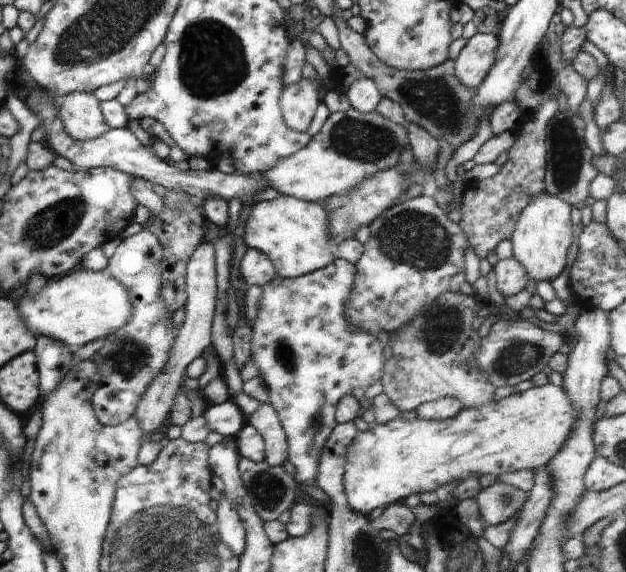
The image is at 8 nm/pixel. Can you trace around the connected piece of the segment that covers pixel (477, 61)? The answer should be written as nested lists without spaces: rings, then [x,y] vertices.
[[[477,33],[454,60],[454,74],[466,87],[477,89],[495,64],[499,39],[493,33]]]

